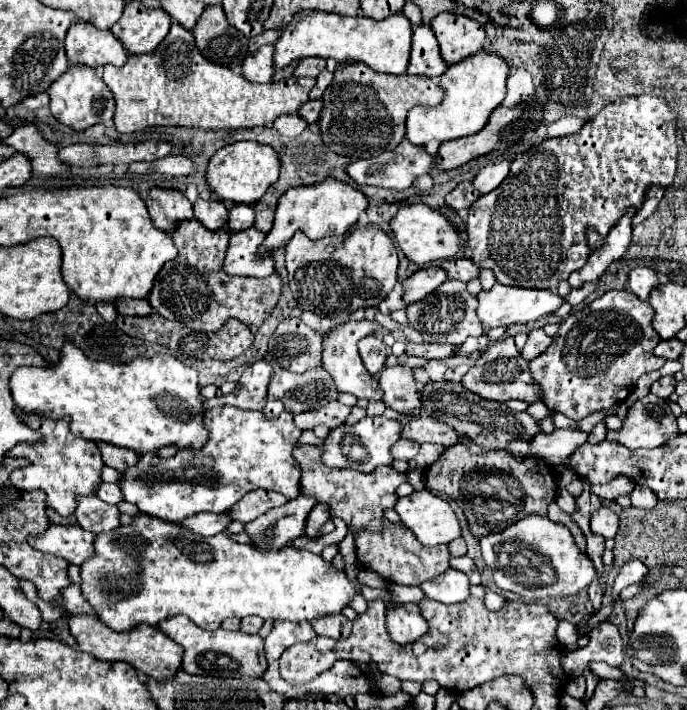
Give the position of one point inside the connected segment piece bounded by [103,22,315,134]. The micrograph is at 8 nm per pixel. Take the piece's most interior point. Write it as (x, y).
(183, 89)

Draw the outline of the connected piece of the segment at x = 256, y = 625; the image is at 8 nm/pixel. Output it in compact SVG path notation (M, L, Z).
M247 616L241 620L241 630L247 632L247 634L257 634L263 626L263 618L259 616Z

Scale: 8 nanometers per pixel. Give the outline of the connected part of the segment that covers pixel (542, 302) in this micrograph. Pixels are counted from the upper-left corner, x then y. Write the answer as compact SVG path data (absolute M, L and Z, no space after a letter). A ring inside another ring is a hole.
M495 284L491 290L481 290L477 294L477 318L483 324L485 330L495 326L511 326L511 324L529 324L535 322L547 314L553 314L561 304L563 298L555 292L539 292L539 290L527 290L527 288L515 288L515 286L501 286Z

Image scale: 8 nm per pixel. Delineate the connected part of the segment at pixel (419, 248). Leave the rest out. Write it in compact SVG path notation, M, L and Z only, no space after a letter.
M411 204L411 206L399 208L399 212L395 214L395 218L389 224L391 224L395 240L397 240L399 248L403 250L403 254L419 266L427 266L437 260L451 260L461 250L461 246L459 246L461 234L455 230L455 226L451 222L447 222L437 210L433 210L425 204Z

